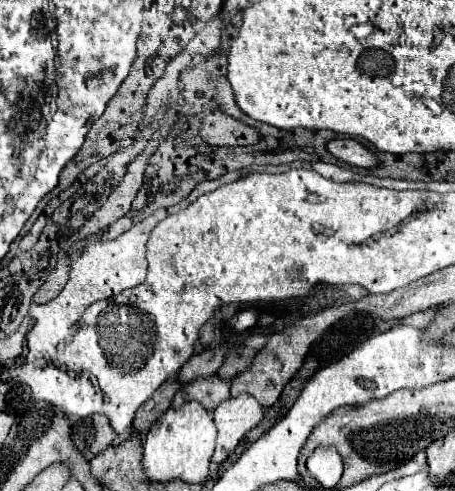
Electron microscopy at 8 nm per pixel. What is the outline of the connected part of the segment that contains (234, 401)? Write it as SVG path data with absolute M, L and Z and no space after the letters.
M239 395L223 401L213 411L213 415L219 429L213 461L223 463L243 439L243 435L263 419L263 407L251 395Z

